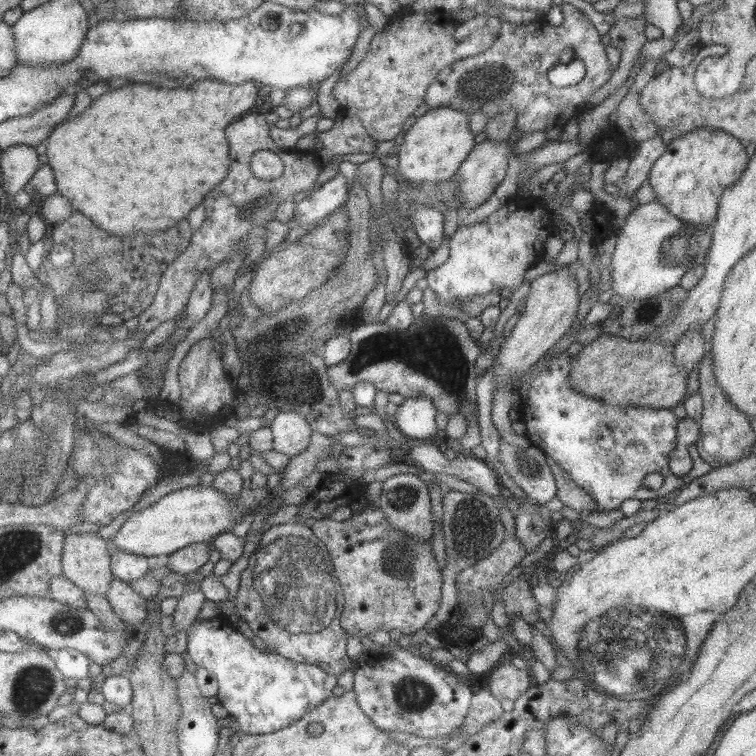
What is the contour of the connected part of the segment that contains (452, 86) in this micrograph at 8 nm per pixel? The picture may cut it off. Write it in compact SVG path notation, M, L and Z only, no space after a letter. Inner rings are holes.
M569 3L561 4L564 22L560 26L552 26L548 21L540 17L538 21L529 24L511 24L501 16L502 30L494 42L483 53L454 61L446 68L443 68L436 77L436 80L428 87L425 94L425 102L429 109L439 106L452 107L456 110L466 111L469 116L483 110L488 119L496 113L506 112L508 109L516 111L517 126L520 135L534 132L534 130L546 131L555 126L564 126L574 114L583 112L590 100L590 97L599 89L613 73L613 67L608 61L604 44L600 41L601 35L594 27L591 20L574 5ZM569 47L575 52L575 58L585 62L585 77L578 83L566 88L556 88L548 80L548 69L559 62L562 48Z

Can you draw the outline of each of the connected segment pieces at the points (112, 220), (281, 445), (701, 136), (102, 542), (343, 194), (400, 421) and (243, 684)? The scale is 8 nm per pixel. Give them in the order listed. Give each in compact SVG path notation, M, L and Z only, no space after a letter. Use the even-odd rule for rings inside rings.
M207 78L176 90L162 90L152 87L152 84L130 84L107 92L92 100L86 112L82 112L82 118L76 116L68 122L58 123L47 138L47 157L55 176L57 192L70 198L76 211L82 212L109 234L150 237L154 232L168 230L176 222L184 220L206 198L206 194L228 176L230 146L224 130L256 104L258 89L254 81L230 85ZM194 92L200 98L208 98L212 106L220 106L220 110L224 111L222 124L210 124L210 120L206 122L206 116L200 116L202 110L196 112ZM190 126L198 126L196 130L200 132L194 132L192 136Z
M280 411L269 427L273 432L273 449L291 458L311 441L313 428L301 412Z
M700 127L692 129L681 137L672 139L660 158L657 158L652 165L649 174L650 184L657 194L656 200L665 204L665 208L676 218L680 218L696 228L708 228L708 226L715 224L719 198L723 190L742 176L748 166L748 161L746 145L739 138L733 137L732 134L721 128Z
M71 533L65 535L62 553L63 575L74 582L84 592L105 596L108 592L110 581L113 579L111 571L110 542L98 533Z
M337 173L336 177L328 180L321 187L314 188L310 196L298 203L295 216L291 222L288 222L289 232L299 226L320 223L328 214L332 215L344 206L348 195L346 176Z
M427 396L405 398L392 418L394 425L410 440L441 438L437 430L436 415L439 412Z
M224 616L222 620L220 617L195 619L192 626L187 628L187 652L197 666L214 673L219 686L215 700L228 711L229 717L240 724L239 731L250 735L277 732L298 722L304 714L332 696L332 689L337 685L336 675L328 674L313 664L292 662L270 650L262 652L240 632L222 632L226 619Z

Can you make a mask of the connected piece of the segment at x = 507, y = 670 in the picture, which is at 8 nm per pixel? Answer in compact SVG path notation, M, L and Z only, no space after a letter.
M512 663L497 664L496 667L488 673L486 680L492 694L498 700L508 699L515 702L519 696L526 692L530 684L529 670L518 669Z

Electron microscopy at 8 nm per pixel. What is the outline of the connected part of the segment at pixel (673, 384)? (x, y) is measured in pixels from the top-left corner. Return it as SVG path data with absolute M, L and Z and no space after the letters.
M599 335L574 357L568 380L573 389L610 405L671 409L682 402L688 392L686 374L674 360L674 347L658 341L632 342L621 336Z

